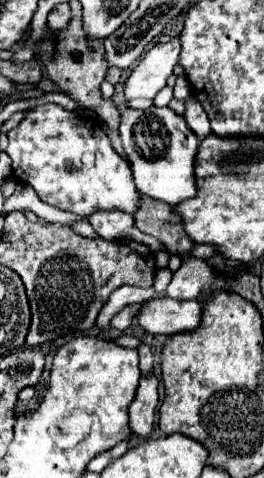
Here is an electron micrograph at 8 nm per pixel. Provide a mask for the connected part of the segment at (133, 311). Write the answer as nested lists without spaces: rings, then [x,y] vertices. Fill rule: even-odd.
[[[131,304],[124,307],[124,309],[112,319],[112,327],[118,329],[118,331],[126,331],[126,329],[130,327],[130,323],[132,323],[134,317],[138,314],[140,308],[140,304]]]

